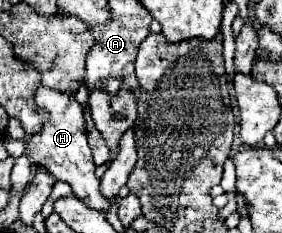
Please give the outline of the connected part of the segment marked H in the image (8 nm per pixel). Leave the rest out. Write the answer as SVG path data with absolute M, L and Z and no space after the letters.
M36 88L34 102L38 110L44 110L48 114L46 124L38 134L34 134L26 142L26 156L34 164L44 164L50 174L54 174L58 180L68 182L76 194L76 198L82 198L82 202L90 208L98 210L108 210L110 204L108 200L102 200L102 194L98 192L98 178L94 174L96 164L92 160L92 152L86 140L86 122L82 116L82 106L74 98L74 90L60 92L60 90L50 90L50 88Z

